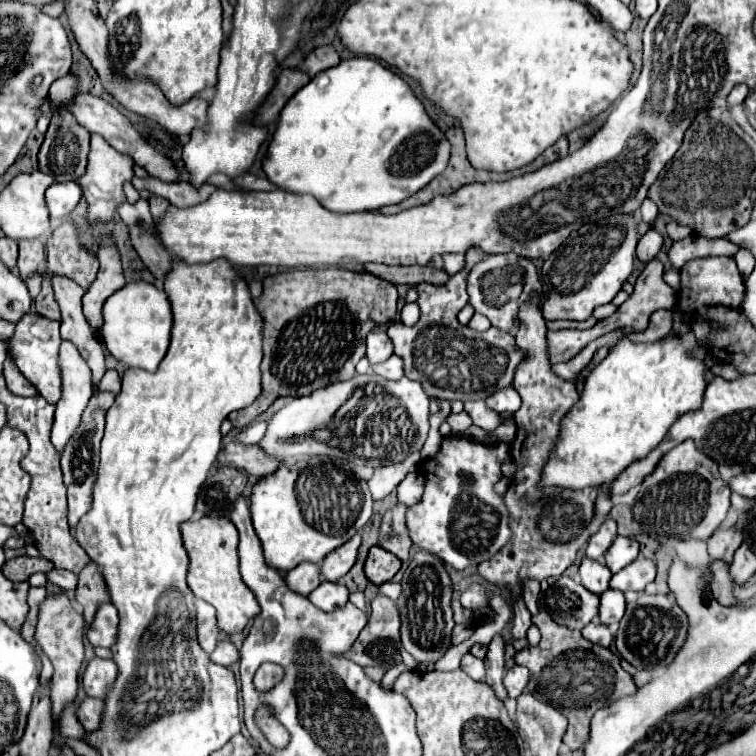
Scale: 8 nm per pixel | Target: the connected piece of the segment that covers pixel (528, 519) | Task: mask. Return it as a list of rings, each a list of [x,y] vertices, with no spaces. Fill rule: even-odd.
[[[539,303],[525,307],[519,315],[519,331],[515,335],[517,347],[525,353],[513,379],[513,387],[523,399],[519,411],[513,413],[517,423],[517,435],[511,443],[511,459],[517,463],[517,473],[505,493],[505,505],[509,507],[509,525],[513,531],[511,541],[489,561],[479,565],[479,575],[485,581],[509,587],[513,597],[519,597],[519,581],[525,577],[547,579],[561,575],[573,561],[585,539],[591,537],[589,523],[595,517],[595,501],[591,499],[591,487],[583,491],[561,487],[539,487],[541,473],[549,461],[561,435],[561,421],[569,409],[579,401],[573,381],[557,377],[549,363],[547,351],[547,327],[541,315]]]

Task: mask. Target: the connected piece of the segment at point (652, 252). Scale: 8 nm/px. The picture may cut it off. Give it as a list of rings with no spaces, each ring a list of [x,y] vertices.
[[[649,229],[641,239],[639,239],[639,245],[637,245],[637,257],[645,263],[649,263],[651,259],[657,257],[657,253],[661,251],[663,247],[663,233],[659,233],[657,229]]]

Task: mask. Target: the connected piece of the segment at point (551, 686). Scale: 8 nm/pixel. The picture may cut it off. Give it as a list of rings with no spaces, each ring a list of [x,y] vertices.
[[[545,611],[533,615],[533,625],[541,631],[541,641],[535,647],[517,651],[515,663],[525,665],[531,671],[529,693],[537,699],[557,707],[567,719],[569,727],[563,743],[575,751],[589,741],[591,717],[597,709],[611,705],[613,701],[633,695],[637,691],[631,675],[621,667],[619,659],[605,647],[597,647],[583,639],[581,631],[565,631],[565,627],[553,623]]]

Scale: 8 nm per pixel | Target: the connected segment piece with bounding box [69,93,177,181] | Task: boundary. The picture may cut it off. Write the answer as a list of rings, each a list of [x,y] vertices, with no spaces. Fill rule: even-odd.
[[[79,93],[79,95],[75,97],[75,103],[73,103],[69,109],[73,109],[77,121],[79,121],[89,133],[99,133],[99,135],[103,135],[103,139],[105,139],[111,147],[115,147],[117,151],[129,155],[129,157],[131,157],[137,165],[141,165],[149,175],[159,177],[159,179],[163,179],[163,181],[177,181],[177,173],[175,173],[175,169],[173,169],[173,163],[171,163],[161,151],[157,151],[153,145],[149,145],[149,143],[139,135],[139,131],[129,123],[129,119],[125,119],[111,103],[107,103],[107,101],[101,99],[101,97],[93,97],[93,95],[89,95],[89,93]]]

